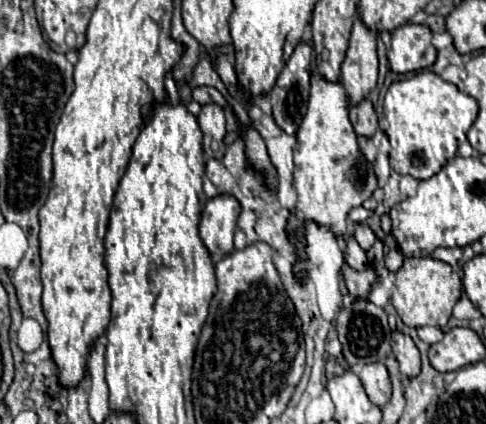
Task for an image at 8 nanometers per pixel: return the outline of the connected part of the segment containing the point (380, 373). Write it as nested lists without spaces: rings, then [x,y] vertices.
[[[376,362],[376,364],[366,364],[360,370],[360,382],[368,394],[368,398],[378,404],[384,406],[390,400],[392,388],[390,388],[390,378],[388,378],[388,370],[384,364]]]

